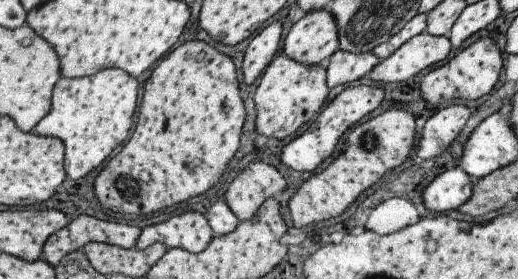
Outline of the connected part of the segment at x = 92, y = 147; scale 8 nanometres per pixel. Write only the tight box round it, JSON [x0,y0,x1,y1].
[33,68,139,179]

